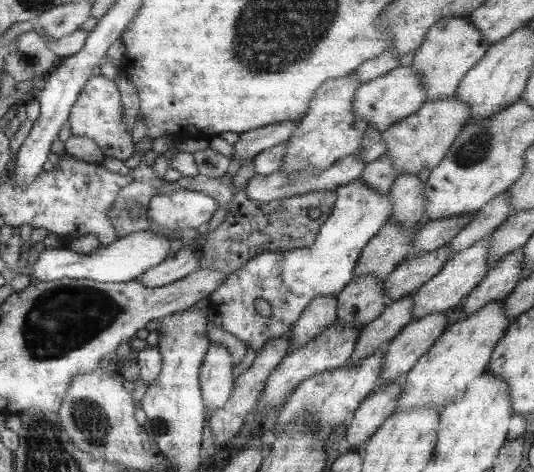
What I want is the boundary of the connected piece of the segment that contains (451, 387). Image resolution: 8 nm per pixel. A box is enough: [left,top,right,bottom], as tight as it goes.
[398,301,512,410]

